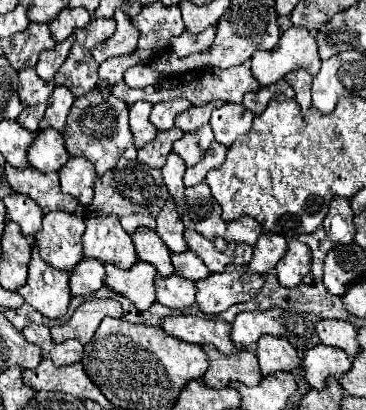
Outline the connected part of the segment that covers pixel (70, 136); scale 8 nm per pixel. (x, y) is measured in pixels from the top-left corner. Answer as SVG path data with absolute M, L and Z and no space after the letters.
M91 89L91 93L77 97L69 111L67 125L63 129L67 153L77 157L87 157L95 165L97 175L103 175L105 171L113 169L121 157L135 159L137 149L133 145L133 135L127 123L127 109L129 107L125 105L125 101L119 101L113 95L103 97L99 89Z

